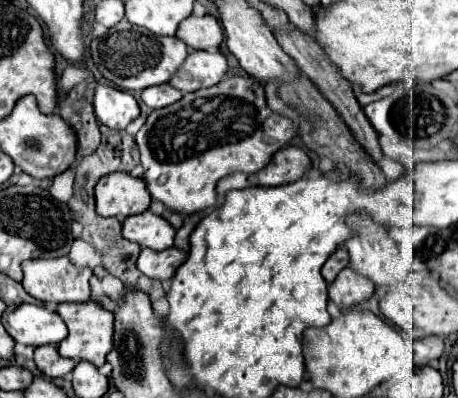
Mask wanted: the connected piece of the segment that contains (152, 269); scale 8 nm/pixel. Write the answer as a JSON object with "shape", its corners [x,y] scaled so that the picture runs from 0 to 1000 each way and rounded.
{"shape":[[[373,621],[360,631],[334,631],[334,626],[312,626],[299,656],[303,681],[312,681],[330,701],[373,701],[386,681],[386,671],[404,656],[404,631]]]}

